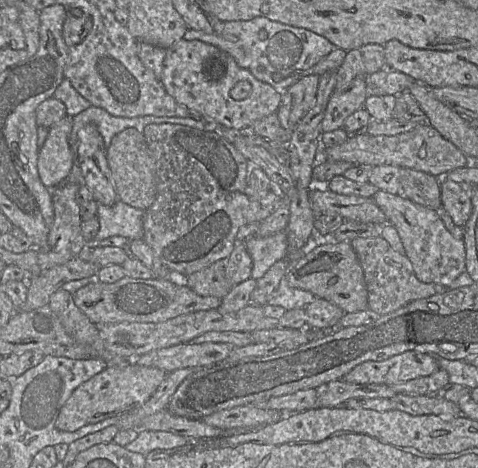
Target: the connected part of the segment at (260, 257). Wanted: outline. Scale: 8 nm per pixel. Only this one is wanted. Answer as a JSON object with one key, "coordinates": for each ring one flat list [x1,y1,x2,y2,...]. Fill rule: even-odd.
{"coordinates":[[282,232,268,237,253,236,245,242,252,259,251,279,260,279,270,267,286,254,286,239]]}

